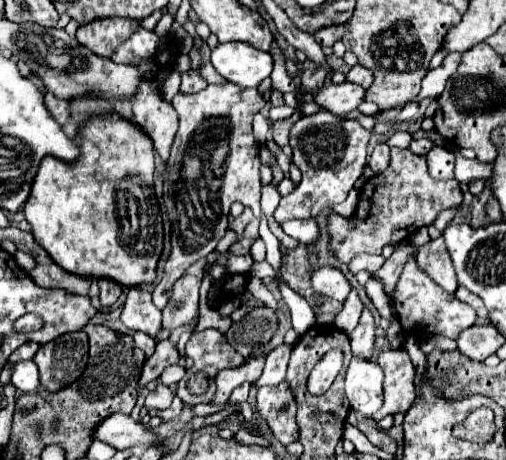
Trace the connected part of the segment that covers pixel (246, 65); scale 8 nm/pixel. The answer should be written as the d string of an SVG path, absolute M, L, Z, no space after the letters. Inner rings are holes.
M244 42L218 44L212 50L210 62L222 78L244 88L256 88L272 72L272 56Z

